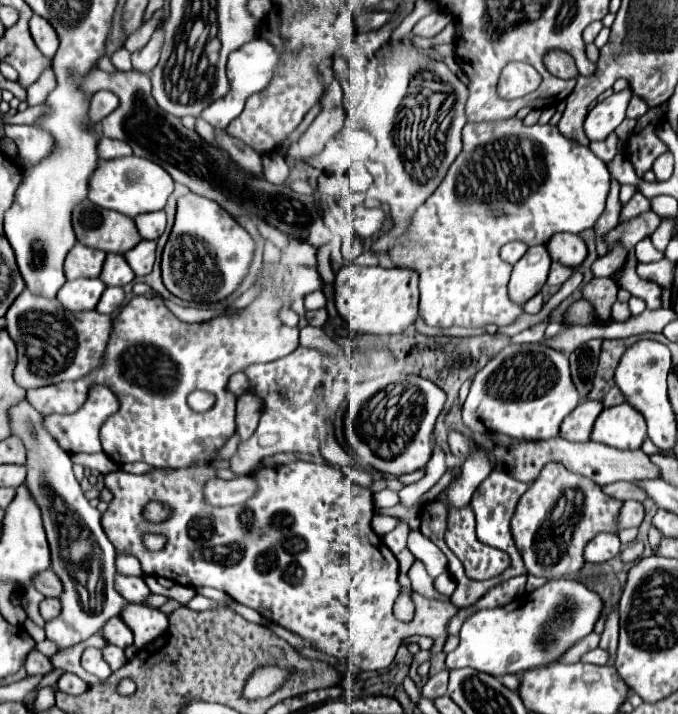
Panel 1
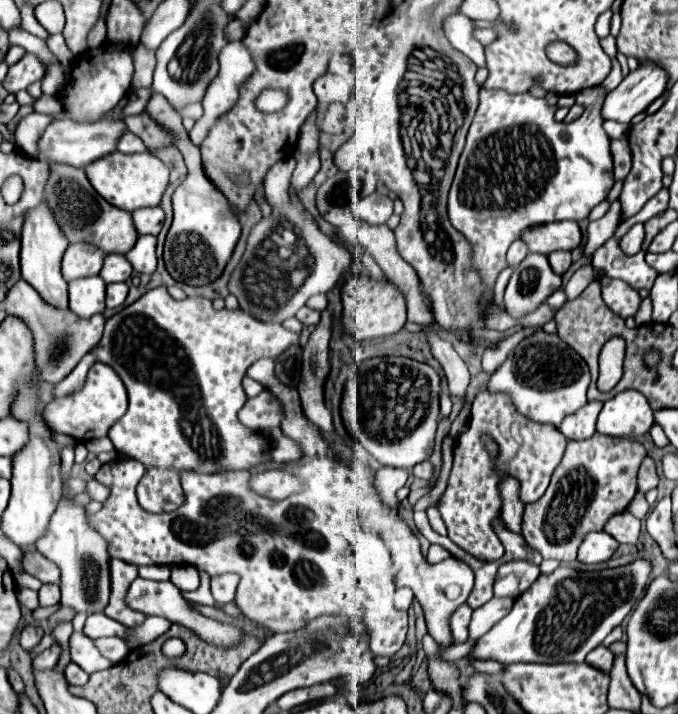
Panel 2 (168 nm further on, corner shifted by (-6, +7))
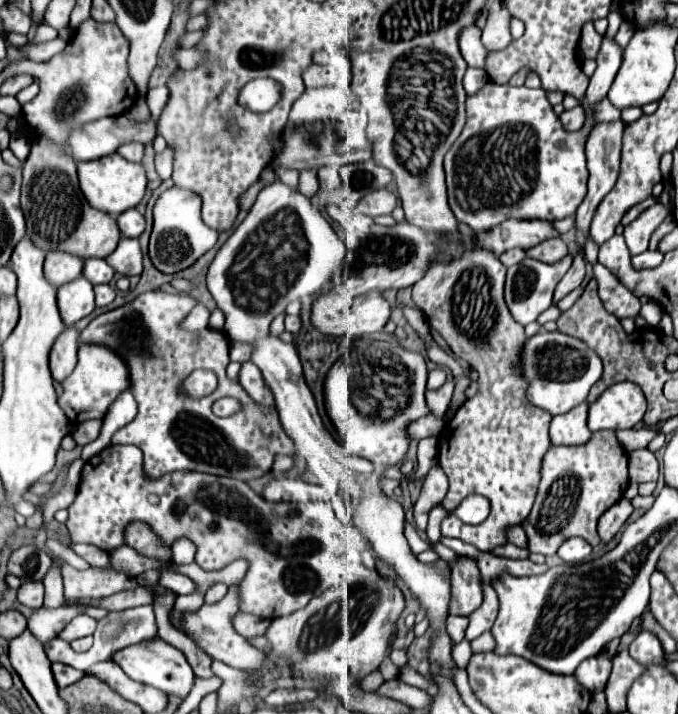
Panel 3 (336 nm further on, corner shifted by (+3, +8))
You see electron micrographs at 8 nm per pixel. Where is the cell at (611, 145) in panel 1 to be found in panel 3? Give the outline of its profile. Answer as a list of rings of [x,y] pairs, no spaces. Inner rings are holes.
[[[603,97],[601,103],[595,109],[595,119],[597,121],[617,121],[619,119],[619,109],[613,107],[607,97]]]

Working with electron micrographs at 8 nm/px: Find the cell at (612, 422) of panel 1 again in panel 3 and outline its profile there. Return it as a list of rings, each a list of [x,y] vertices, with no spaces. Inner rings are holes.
[[[615,383],[607,387],[597,401],[589,403],[587,425],[591,431],[631,429],[643,419],[645,409],[647,401],[637,383]]]

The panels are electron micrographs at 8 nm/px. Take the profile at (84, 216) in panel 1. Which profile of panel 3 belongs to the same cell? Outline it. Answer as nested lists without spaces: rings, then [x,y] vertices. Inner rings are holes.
[[[43,139],[31,145],[31,153],[23,163],[21,209],[27,223],[27,237],[43,251],[65,251],[81,259],[105,259],[115,251],[121,239],[115,219],[93,209],[85,201],[77,183],[77,169],[71,155]]]

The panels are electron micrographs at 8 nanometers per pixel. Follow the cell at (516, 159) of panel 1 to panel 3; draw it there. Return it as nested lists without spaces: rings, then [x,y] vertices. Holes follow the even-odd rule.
[[[603,37],[601,49],[597,53],[597,69],[591,75],[589,91],[585,97],[585,113],[587,121],[585,127],[579,131],[565,131],[551,103],[541,89],[527,89],[527,87],[511,87],[511,85],[497,85],[487,83],[477,95],[467,97],[467,121],[445,155],[443,167],[447,177],[447,193],[449,193],[449,207],[453,215],[467,223],[475,233],[495,227],[505,219],[541,219],[541,221],[555,221],[575,215],[577,207],[585,197],[585,183],[587,183],[587,167],[585,167],[585,139],[593,127],[593,105],[603,99],[621,67],[623,49],[617,45],[615,39]]]

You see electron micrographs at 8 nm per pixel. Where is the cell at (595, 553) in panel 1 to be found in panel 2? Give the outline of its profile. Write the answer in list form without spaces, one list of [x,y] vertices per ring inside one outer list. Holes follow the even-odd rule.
[[[590,532],[590,536],[586,536],[586,540],[580,544],[578,550],[578,560],[584,564],[598,564],[598,562],[606,562],[612,558],[612,554],[618,548],[618,540],[612,538],[608,532]]]

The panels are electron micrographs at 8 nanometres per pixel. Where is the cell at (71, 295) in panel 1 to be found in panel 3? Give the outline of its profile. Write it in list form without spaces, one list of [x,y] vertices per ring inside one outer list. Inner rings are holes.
[[[79,277],[71,283],[61,285],[57,289],[57,307],[59,307],[61,319],[67,327],[77,323],[79,319],[87,317],[95,309],[93,285],[85,277]]]

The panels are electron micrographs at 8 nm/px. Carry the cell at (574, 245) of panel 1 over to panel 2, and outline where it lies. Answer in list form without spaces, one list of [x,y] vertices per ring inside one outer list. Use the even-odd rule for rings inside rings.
[[[554,222],[544,224],[542,228],[532,228],[530,232],[522,234],[530,252],[550,254],[556,250],[574,250],[582,242],[582,232],[578,222]]]

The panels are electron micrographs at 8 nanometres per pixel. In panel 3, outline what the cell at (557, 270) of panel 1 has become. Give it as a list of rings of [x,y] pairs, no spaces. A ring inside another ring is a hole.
[[[555,237],[555,239],[547,239],[535,247],[531,247],[527,251],[527,257],[531,259],[541,259],[543,263],[557,263],[559,259],[563,259],[567,255],[567,245]]]

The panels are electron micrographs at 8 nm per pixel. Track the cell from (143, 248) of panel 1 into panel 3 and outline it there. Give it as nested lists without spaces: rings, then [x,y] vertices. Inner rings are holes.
[[[121,239],[117,249],[105,259],[117,273],[121,275],[141,275],[143,271],[143,255],[137,239]]]

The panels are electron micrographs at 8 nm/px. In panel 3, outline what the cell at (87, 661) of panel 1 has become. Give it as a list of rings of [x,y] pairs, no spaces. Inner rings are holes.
[[[141,605],[141,607],[133,607],[133,609],[125,609],[125,611],[111,611],[105,619],[97,621],[97,629],[93,633],[93,647],[85,653],[75,653],[71,649],[69,643],[65,643],[63,639],[51,639],[49,643],[45,643],[45,653],[49,657],[51,663],[59,661],[63,665],[71,665],[75,669],[85,671],[87,667],[91,667],[97,661],[107,661],[109,655],[121,647],[129,647],[133,643],[139,643],[147,637],[155,637],[157,635],[157,623],[155,623],[155,615],[153,615],[153,607],[151,605]]]

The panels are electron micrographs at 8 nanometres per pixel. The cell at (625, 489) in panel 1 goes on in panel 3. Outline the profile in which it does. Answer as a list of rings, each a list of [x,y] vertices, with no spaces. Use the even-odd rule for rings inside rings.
[[[637,449],[629,451],[629,479],[635,483],[645,483],[645,481],[657,481],[657,459],[651,451],[647,449]]]

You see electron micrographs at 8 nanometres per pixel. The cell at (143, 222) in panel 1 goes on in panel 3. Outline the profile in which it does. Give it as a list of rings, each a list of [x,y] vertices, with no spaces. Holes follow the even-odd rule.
[[[129,209],[117,217],[117,225],[123,237],[139,237],[145,229],[145,217],[137,209]]]

